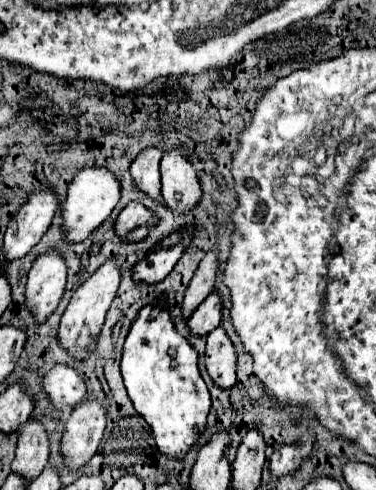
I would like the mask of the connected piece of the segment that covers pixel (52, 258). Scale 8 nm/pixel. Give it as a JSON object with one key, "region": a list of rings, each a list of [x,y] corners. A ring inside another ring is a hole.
{"region":[[[49,248],[33,262],[27,280],[25,306],[35,314],[39,322],[45,322],[47,316],[57,308],[65,290],[65,282],[67,264],[55,248]]]}

